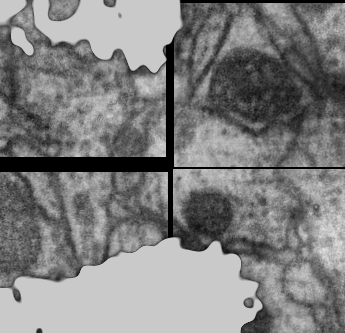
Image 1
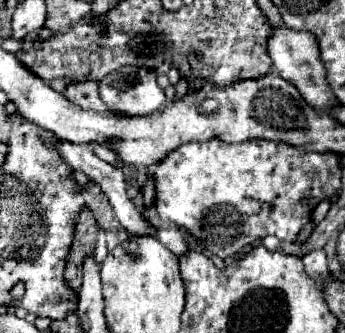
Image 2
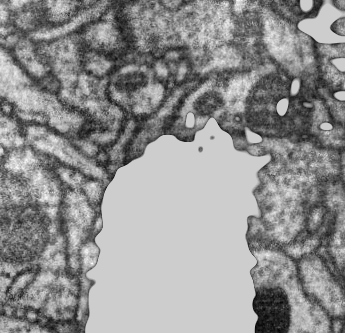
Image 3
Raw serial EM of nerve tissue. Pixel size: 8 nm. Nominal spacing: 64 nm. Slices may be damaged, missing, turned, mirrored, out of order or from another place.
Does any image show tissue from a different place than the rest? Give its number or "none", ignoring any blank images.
none

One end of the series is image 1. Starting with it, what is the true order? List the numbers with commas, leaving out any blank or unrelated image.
1, 3, 2

